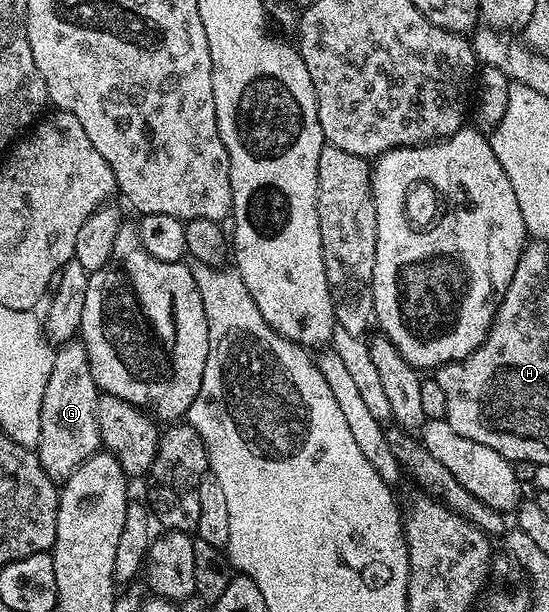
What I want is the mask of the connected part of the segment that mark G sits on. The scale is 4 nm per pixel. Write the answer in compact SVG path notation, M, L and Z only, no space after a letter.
M73 340L55 347L50 368L50 380L46 380L46 392L42 392L42 432L39 436L39 446L35 447L46 476L50 476L57 484L64 483L67 478L74 476L76 469L81 466L91 454L101 449L96 405L101 391L94 384L94 376L90 372L90 360L86 356L83 342Z

